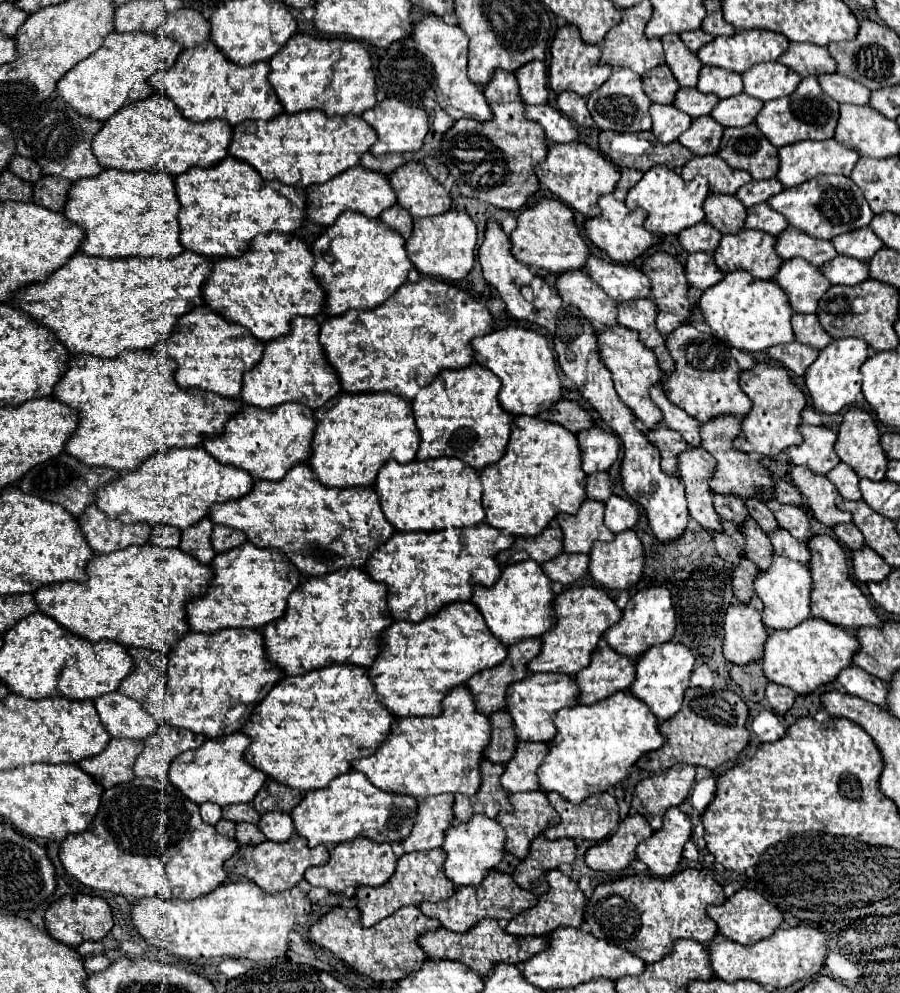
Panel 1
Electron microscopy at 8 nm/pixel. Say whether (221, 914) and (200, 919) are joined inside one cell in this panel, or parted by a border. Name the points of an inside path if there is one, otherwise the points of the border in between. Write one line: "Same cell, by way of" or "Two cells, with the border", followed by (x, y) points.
Same cell, by way of (212, 908)

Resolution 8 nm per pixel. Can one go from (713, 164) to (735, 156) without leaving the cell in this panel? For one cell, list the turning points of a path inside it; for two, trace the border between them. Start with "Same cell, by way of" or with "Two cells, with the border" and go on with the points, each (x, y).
Two cells, with the border (717, 154), (719, 155), (719, 157), (722, 157), (733, 169), (748, 171), (753, 176), (753, 180)

